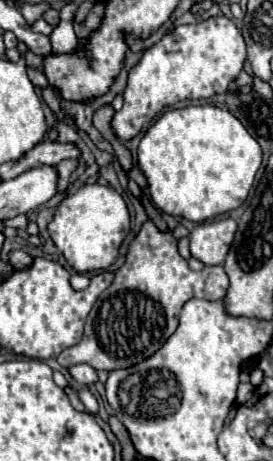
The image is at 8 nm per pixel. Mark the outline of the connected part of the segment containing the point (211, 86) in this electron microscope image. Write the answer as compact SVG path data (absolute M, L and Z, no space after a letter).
M210 17L194 25L180 25L144 51L128 73L124 105L110 125L118 141L138 135L164 107L184 99L208 99L220 95L238 77L246 61L246 45L240 29L228 17Z

